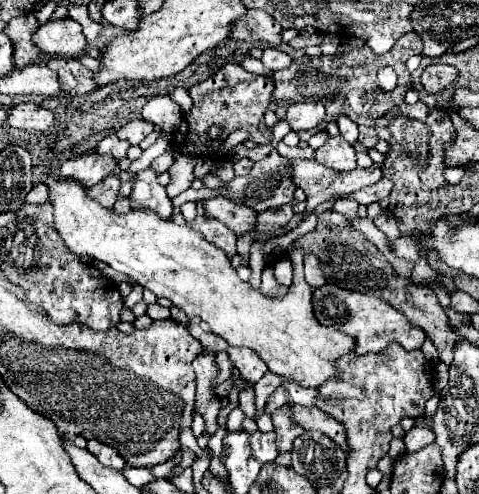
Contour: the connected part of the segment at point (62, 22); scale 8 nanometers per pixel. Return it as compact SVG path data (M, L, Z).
M71 17L49 19L39 25L31 41L39 47L39 51L61 57L81 57L87 43L81 33L81 25Z

